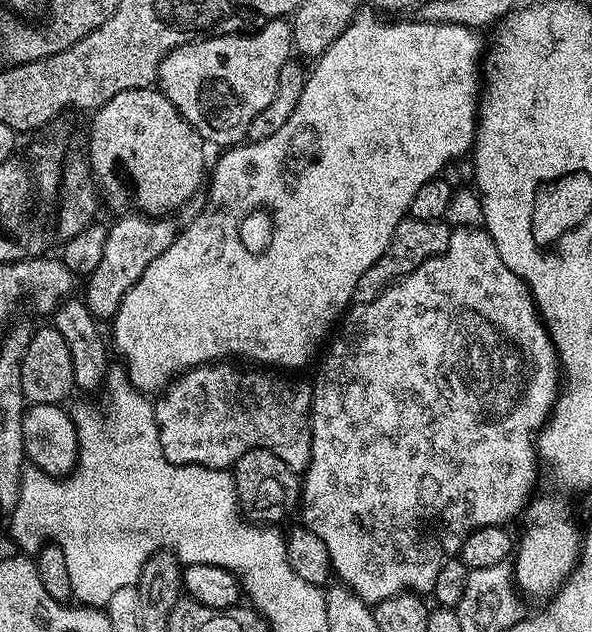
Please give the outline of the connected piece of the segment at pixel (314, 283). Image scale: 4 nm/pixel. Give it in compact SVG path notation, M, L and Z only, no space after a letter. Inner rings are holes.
M363 18L352 19L349 26L314 60L315 68L303 80L303 92L297 101L297 109L293 109L289 121L285 121L285 125L281 125L273 137L232 145L220 154L223 156L216 163L214 160L209 171L211 192L206 192L203 212L190 220L184 231L182 228L176 234L172 244L125 293L114 318L110 320L109 339L113 347L115 342L116 349L123 354L122 362L129 381L138 391L162 392L172 379L189 368L200 367L202 363L218 363L228 357L236 360L255 358L259 363L268 363L271 369L303 367L311 358L314 360L332 334L331 326L334 323L336 326L348 310L361 273L365 273L365 269L369 269L369 265L373 265L377 257L389 249L389 241L393 241L397 225L408 218L413 197L417 197L417 189L431 179L440 178L454 159L461 158L466 151L468 154L474 148L481 95L481 60L485 55L485 43L483 47L483 39L479 36L482 34L474 27L456 23L382 23L379 19Z

